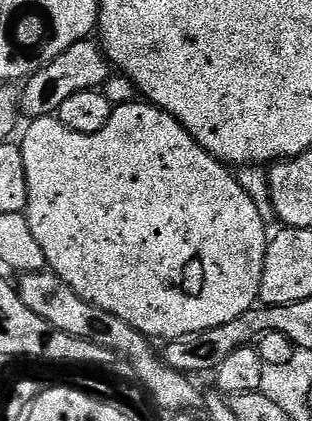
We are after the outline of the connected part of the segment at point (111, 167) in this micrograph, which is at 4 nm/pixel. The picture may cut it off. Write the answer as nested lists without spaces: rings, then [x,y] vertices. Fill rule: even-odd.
[[[136,100],[134,102],[127,102],[123,106],[114,107],[109,116],[109,124],[105,124],[105,128],[101,128],[101,132],[93,132],[92,134],[73,132],[69,128],[65,128],[65,124],[61,124],[58,117],[55,116],[50,118],[32,118],[26,125],[27,131],[23,134],[21,149],[25,156],[25,172],[29,180],[29,200],[27,201],[25,211],[29,220],[29,228],[33,228],[33,237],[37,239],[37,244],[41,244],[41,252],[45,252],[45,260],[47,261],[50,273],[57,275],[61,280],[65,280],[65,284],[69,284],[73,288],[73,292],[77,292],[77,296],[81,296],[81,300],[85,300],[105,312],[113,312],[113,316],[121,316],[121,320],[125,320],[125,324],[137,328],[137,332],[141,332],[146,338],[152,340],[158,340],[158,338],[163,338],[162,340],[180,338],[181,336],[189,336],[189,332],[205,332],[209,328],[217,328],[221,324],[229,324],[229,320],[237,320],[237,316],[241,316],[246,310],[252,309],[259,302],[259,289],[261,288],[261,278],[265,268],[265,256],[267,255],[267,244],[269,241],[269,233],[267,234],[267,230],[269,230],[268,223],[263,221],[261,212],[257,212],[257,204],[253,204],[249,192],[245,192],[245,188],[241,188],[239,179],[233,173],[232,167],[226,162],[220,162],[218,158],[207,152],[197,140],[193,140],[190,132],[177,119],[169,116],[169,112],[165,112],[159,106],[152,106],[146,100]]]

